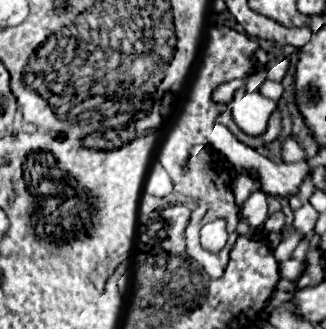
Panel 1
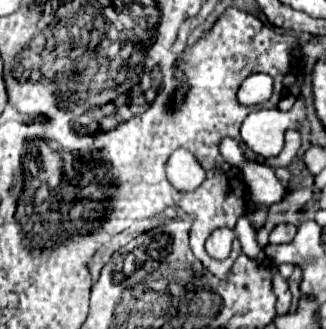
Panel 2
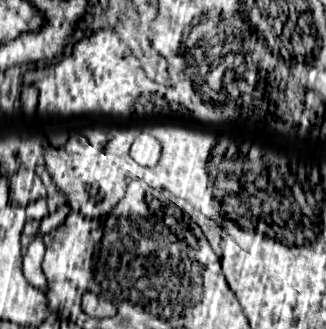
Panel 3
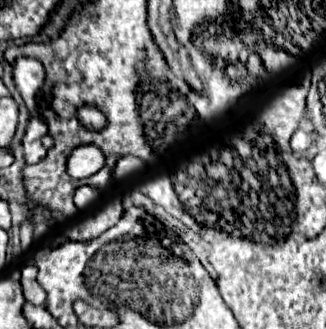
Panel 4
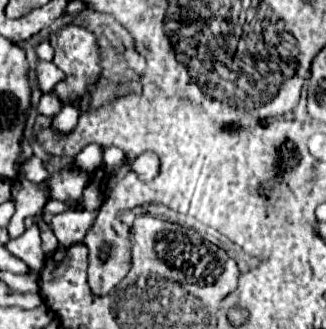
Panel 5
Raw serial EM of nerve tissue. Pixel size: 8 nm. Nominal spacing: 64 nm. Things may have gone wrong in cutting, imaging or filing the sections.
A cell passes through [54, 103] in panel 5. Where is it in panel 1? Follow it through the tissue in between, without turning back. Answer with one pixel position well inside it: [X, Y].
[272, 90]

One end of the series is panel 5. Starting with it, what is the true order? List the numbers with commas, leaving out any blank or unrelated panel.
5, 1, 2, 3, 4

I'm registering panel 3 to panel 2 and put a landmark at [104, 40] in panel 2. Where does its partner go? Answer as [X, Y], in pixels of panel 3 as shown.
[231, 78]

